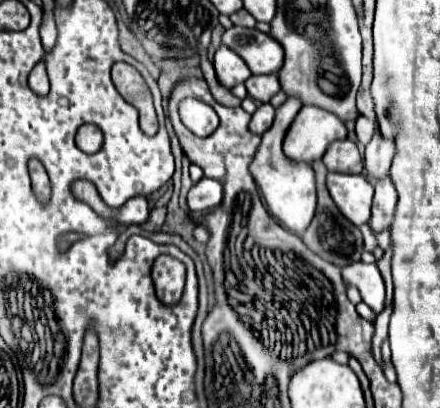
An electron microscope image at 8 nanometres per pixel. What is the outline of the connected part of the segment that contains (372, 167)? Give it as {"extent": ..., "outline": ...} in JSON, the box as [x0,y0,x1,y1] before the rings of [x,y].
{"extent":[364,129,394,179],"outline":[[[376,129],[370,143],[366,145],[366,155],[364,155],[366,169],[370,171],[370,175],[374,179],[380,179],[380,177],[388,175],[392,155],[394,155],[394,137],[384,137]]]}

